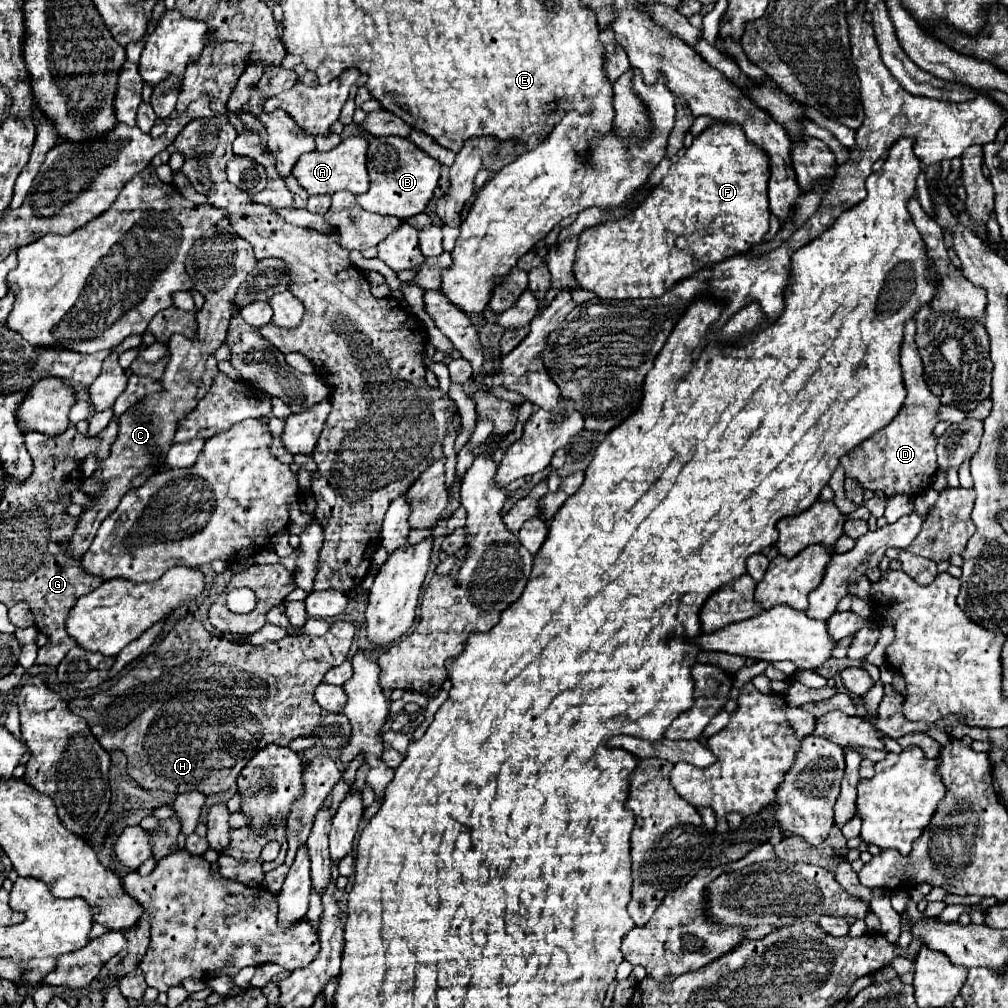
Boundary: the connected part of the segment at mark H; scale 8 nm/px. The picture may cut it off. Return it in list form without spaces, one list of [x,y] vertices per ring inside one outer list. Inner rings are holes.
[[[192,614],[187,615],[179,624],[175,624],[175,628],[171,630],[171,634],[157,646],[155,654],[147,654],[145,658],[137,660],[133,664],[133,668],[117,682],[113,684],[109,690],[97,692],[87,706],[83,708],[83,698],[81,700],[73,700],[69,702],[69,710],[81,718],[87,720],[93,736],[97,738],[97,742],[107,750],[123,750],[127,756],[127,774],[145,790],[165,790],[165,792],[173,792],[173,794],[181,794],[181,792],[191,792],[191,790],[199,790],[203,794],[215,794],[215,792],[223,792],[229,790],[235,782],[237,776],[241,772],[241,768],[245,766],[245,762],[249,762],[249,758],[253,758],[253,754],[257,754],[257,750],[265,748],[267,744],[277,744],[277,746],[287,746],[291,740],[299,738],[299,736],[311,736],[315,732],[315,728],[321,722],[321,706],[317,706],[313,692],[315,688],[321,684],[325,672],[333,666],[339,666],[341,662],[347,660],[351,642],[355,636],[355,628],[351,622],[335,622],[331,624],[329,632],[321,638],[313,638],[307,634],[297,634],[297,636],[285,636],[279,642],[265,642],[261,646],[253,646],[253,644],[241,644],[241,642],[229,642],[225,638],[215,638],[204,628],[203,624],[195,619]]]

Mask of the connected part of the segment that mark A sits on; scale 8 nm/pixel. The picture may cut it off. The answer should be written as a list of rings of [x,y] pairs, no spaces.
[[[351,136],[343,140],[337,148],[329,152],[309,152],[303,154],[297,164],[293,166],[293,176],[305,188],[309,196],[319,194],[335,194],[337,190],[349,190],[355,196],[363,194],[369,188],[369,174],[367,174],[367,140],[363,136]]]

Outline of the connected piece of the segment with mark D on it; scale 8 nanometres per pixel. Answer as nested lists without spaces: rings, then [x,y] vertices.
[[[915,320],[905,322],[905,338],[901,344],[901,366],[903,366],[903,382],[907,390],[907,398],[903,402],[901,412],[889,422],[883,430],[879,430],[879,438],[867,438],[859,446],[855,446],[849,454],[845,454],[839,462],[845,468],[845,476],[857,480],[863,488],[873,492],[883,492],[885,496],[895,494],[921,494],[929,488],[933,474],[937,472],[937,456],[935,446],[937,438],[933,436],[933,428],[937,420],[939,398],[927,388],[923,380],[923,366],[915,346]]]

